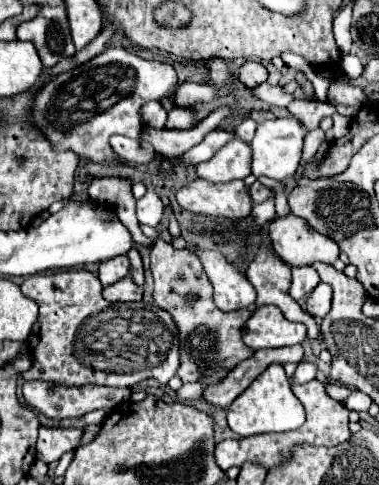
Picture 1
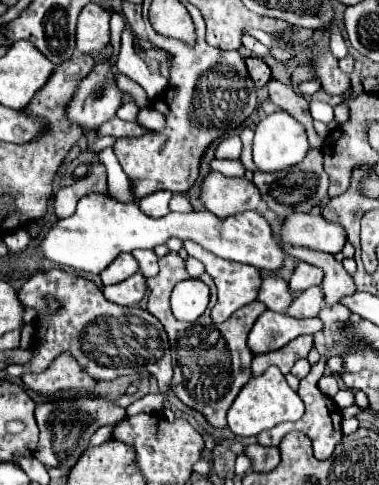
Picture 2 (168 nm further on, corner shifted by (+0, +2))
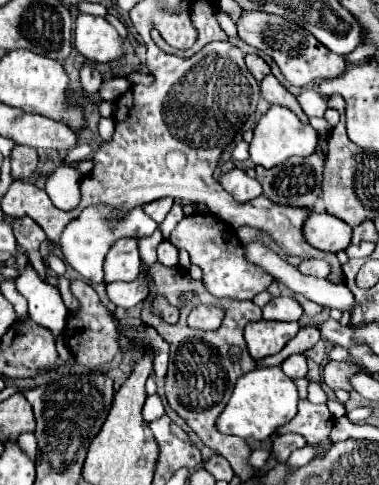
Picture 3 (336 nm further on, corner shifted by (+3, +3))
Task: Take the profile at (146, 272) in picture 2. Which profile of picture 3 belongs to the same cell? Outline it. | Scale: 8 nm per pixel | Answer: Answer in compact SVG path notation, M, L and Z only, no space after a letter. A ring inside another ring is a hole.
M156 228L154 234L150 234L146 238L140 238L140 242L138 242L140 244L140 258L146 266L152 266L156 262L156 248L162 240L164 240L164 236L162 236L160 228Z

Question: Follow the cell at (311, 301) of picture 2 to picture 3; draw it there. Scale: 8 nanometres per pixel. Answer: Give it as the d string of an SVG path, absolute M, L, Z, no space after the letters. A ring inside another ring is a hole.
M278 296L272 298L264 308L262 308L264 320L298 320L302 316L302 306L292 298L292 296Z

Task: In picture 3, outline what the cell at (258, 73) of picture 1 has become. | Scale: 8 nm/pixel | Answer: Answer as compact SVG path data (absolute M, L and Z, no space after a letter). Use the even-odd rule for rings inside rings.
M248 54L246 56L246 66L250 70L250 74L260 82L264 76L270 74L270 66L260 58L260 56L254 56L254 54Z

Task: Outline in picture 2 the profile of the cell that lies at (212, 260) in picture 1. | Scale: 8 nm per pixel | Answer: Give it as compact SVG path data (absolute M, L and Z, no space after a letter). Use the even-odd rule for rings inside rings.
M185 241L185 249L191 257L199 259L203 265L205 265L205 271L213 277L215 285L217 285L217 303L211 311L211 319L215 323L221 323L225 319L231 317L233 311L241 309L243 305L255 301L257 297L257 291L259 291L259 285L261 285L261 273L257 267L251 267L251 265L245 265L245 263L235 263L235 261L227 261L227 259L221 259L217 255L213 255L211 251L203 249L201 245L193 243L193 241Z

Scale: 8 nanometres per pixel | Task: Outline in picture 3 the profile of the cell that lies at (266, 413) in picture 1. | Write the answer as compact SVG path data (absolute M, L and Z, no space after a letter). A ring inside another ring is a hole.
M294 354L290 358L286 358L280 366L260 366L250 374L244 374L238 378L232 398L226 404L226 408L222 410L222 414L216 420L216 428L222 434L234 434L240 438L254 438L254 440L268 440L272 434L276 434L276 430L280 426L284 426L286 422L290 422L296 416L296 404L298 404L298 390L294 380L290 378L306 378L308 374L308 364L306 364L306 356L304 354Z

